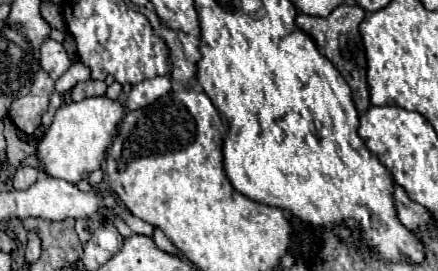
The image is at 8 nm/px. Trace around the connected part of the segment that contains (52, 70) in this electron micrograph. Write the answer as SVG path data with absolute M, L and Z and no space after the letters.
M52 38L44 40L40 46L40 66L50 74L52 80L58 80L70 68L64 46Z

